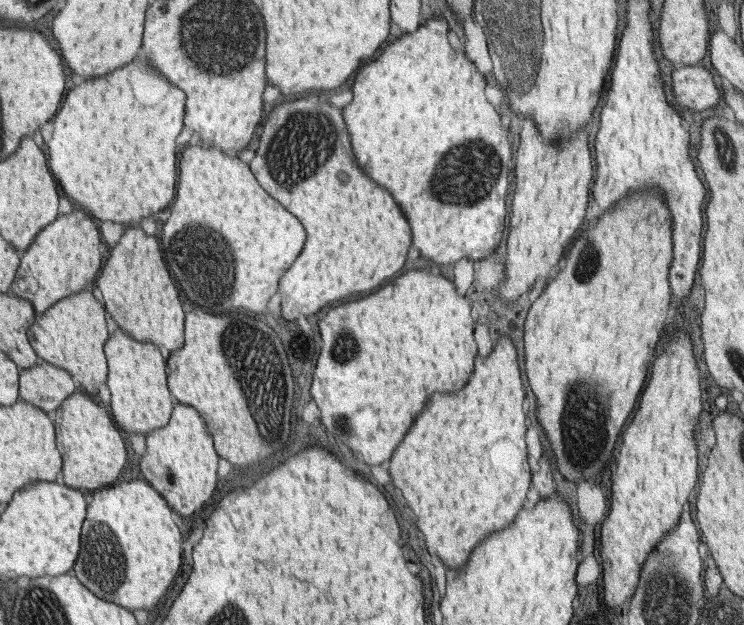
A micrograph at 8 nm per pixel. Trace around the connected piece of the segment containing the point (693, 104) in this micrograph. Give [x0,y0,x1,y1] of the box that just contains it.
[672,64,720,111]

